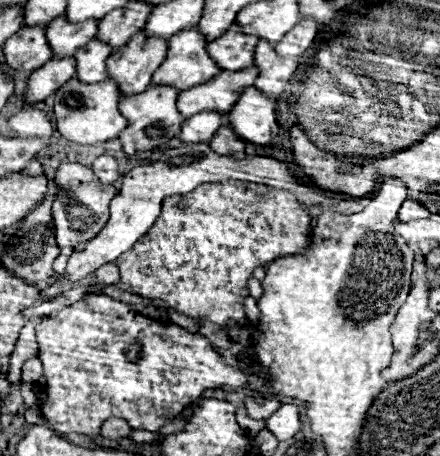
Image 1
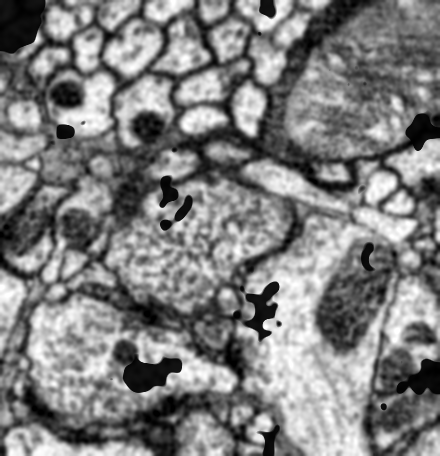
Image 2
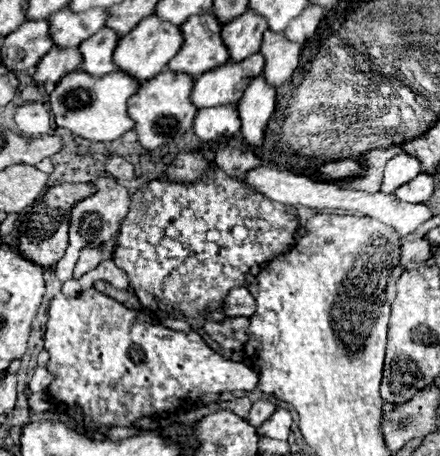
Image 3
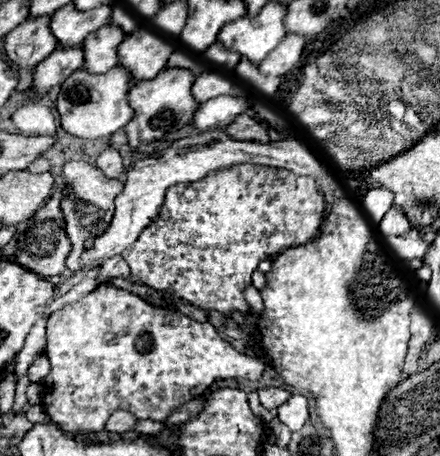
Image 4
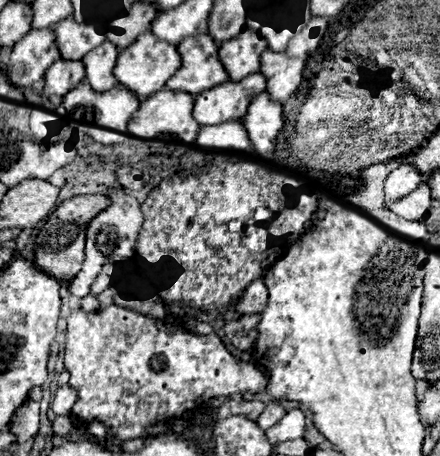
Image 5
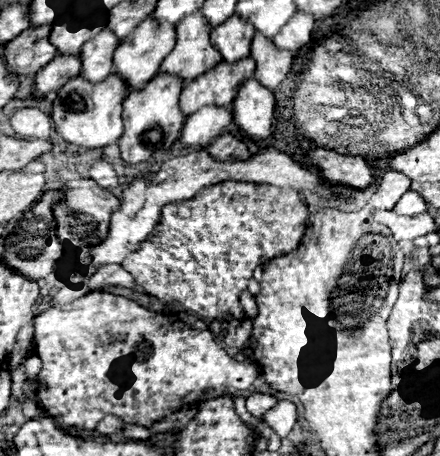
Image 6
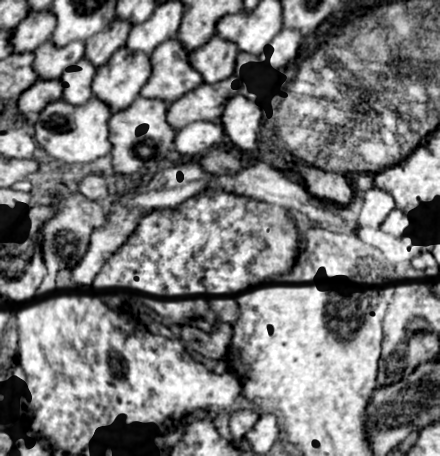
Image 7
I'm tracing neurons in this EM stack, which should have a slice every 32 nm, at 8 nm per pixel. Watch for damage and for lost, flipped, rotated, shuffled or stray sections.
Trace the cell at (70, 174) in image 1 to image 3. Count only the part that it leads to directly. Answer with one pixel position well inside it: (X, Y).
(94, 221)

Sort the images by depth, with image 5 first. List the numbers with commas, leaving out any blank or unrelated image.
5, 3, 2, 7, 6, 4, 1

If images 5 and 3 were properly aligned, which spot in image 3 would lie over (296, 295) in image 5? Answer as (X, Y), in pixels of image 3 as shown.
(282, 305)

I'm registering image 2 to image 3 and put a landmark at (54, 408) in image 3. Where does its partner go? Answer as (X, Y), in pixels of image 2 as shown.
(37, 410)

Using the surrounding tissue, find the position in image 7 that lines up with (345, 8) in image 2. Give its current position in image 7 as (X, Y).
(336, 22)

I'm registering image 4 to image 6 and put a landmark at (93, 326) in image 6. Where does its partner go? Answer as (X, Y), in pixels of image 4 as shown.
(99, 322)

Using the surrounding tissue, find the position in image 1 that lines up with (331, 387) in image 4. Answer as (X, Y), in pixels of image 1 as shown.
(319, 396)

